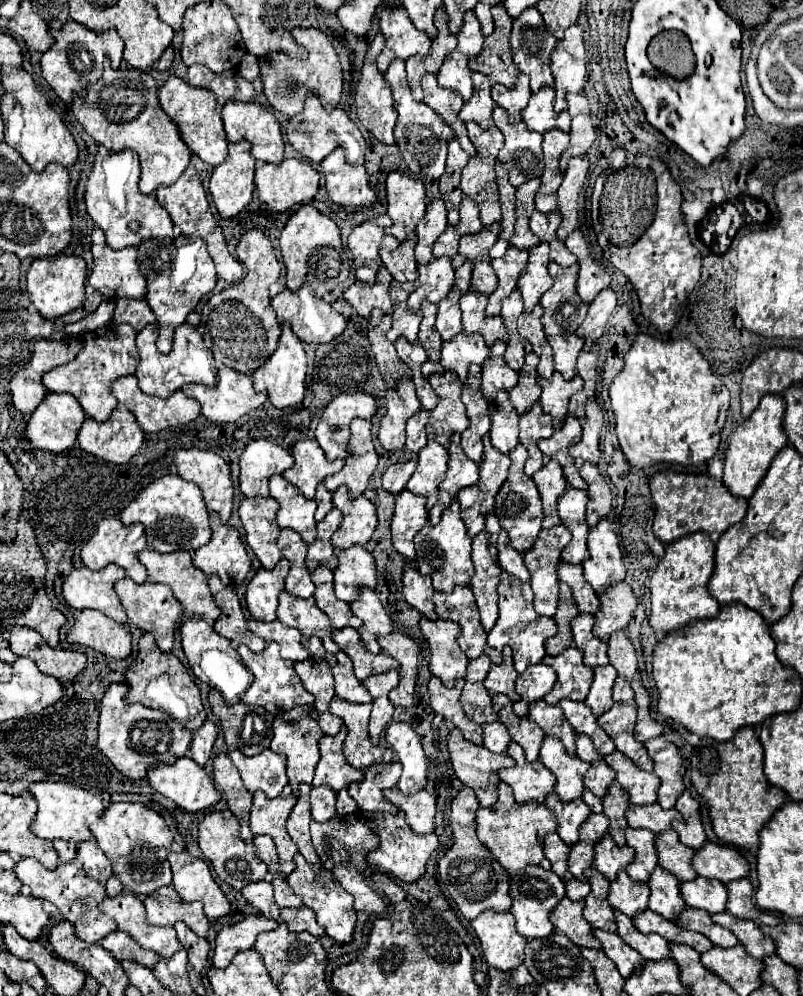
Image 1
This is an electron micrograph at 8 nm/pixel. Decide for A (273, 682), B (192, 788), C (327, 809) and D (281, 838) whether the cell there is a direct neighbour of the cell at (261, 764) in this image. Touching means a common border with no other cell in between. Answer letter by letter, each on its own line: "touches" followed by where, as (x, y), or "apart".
A: apart
B: apart
C: apart
D: touches (266, 795)

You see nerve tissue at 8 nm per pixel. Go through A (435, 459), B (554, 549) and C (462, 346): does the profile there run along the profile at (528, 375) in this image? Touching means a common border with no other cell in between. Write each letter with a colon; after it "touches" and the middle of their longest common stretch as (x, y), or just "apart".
A: apart
B: apart
C: apart

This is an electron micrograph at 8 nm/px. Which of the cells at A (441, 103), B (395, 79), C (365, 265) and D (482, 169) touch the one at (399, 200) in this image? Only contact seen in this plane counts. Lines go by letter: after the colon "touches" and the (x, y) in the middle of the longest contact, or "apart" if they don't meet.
A: apart
B: touches (414, 175)
C: touches (390, 227)
D: apart

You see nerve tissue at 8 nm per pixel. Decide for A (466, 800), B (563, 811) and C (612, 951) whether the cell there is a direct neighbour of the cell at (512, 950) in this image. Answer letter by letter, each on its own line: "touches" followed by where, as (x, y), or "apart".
A: touches (491, 909)
B: apart
C: apart

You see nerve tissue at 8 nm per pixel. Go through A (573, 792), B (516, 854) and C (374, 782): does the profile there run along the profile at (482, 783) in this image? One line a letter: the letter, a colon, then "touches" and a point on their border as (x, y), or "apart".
A: apart
B: touches (497, 797)
C: apart

